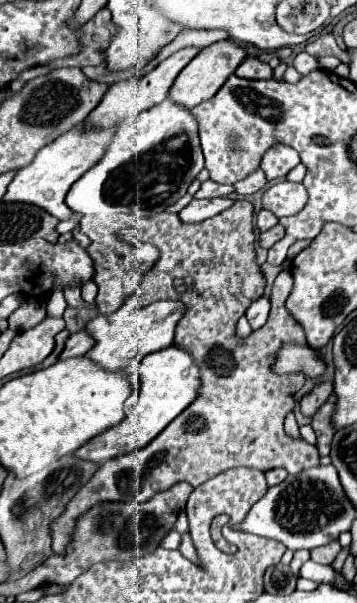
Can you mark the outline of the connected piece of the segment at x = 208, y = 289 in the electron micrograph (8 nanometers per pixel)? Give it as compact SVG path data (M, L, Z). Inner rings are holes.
M239 199L227 211L223 211L211 219L205 219L201 223L183 223L179 219L179 213L169 213L169 211L163 211L159 215L145 219L143 227L139 229L139 237L141 237L141 241L151 243L159 249L159 259L143 275L137 291L132 291L132 271L135 271L133 247L119 239L119 235L117 235L119 231L113 229L111 225L107 225L105 221L99 221L93 215L81 217L81 231L85 235L89 235L89 239L91 239L91 249L87 249L87 251L89 251L89 255L93 259L93 267L95 267L93 281L99 287L97 309L101 315L115 313L123 305L123 301L132 294L131 301L135 301L139 307L149 305L153 301L163 301L163 299L181 301L185 305L185 309L187 309L185 317L179 321L179 325L175 329L175 347L187 351L193 357L193 361L201 373L201 387L199 387L199 395L195 397L195 401L179 417L175 417L171 421L171 427L167 427L167 431L163 431L163 435L159 435L159 439L155 439L155 443L149 443L147 447L143 447L143 451L131 451L131 455L121 455L119 459L111 459L111 461L103 463L95 471L95 475L77 491L77 495L71 499L71 503L67 503L65 511L51 523L51 539L53 539L55 553L63 553L65 543L71 541L71 531L73 531L75 519L83 511L87 511L87 507L91 507L99 501L147 501L151 495L175 485L177 481L187 481L193 487L197 487L197 485L205 483L207 479L211 479L231 467L249 467L249 469L259 469L259 471L283 467L291 475L297 475L299 471L303 471L307 467L319 467L317 447L305 443L303 439L291 439L283 431L285 417L295 409L293 393L297 393L303 387L305 377L301 373L277 375L271 367L277 359L279 349L285 343L291 343L291 341L295 341L299 345L307 343L303 329L299 327L299 323L295 323L295 319L285 309L285 299L289 297L291 287L293 287L289 269L283 269L279 273L279 279L275 279L275 283L273 283L271 313L269 313L265 327L251 333L251 339L245 339L245 345L241 343L241 339L235 339L235 323L239 321L243 311L247 311L247 307L251 305L251 297L245 297L241 287L243 287L245 277L251 275L251 265L257 265L255 251L253 251L253 243L255 243L253 205L249 201ZM111 477L119 479L121 495L111 495Z

